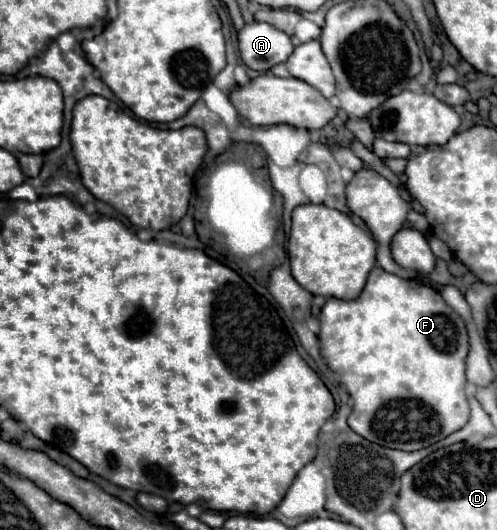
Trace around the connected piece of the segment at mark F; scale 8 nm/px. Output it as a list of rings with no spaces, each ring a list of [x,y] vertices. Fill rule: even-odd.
[[[380,266],[372,268],[362,294],[354,300],[328,298],[320,312],[320,354],[328,368],[340,376],[354,400],[348,426],[386,448],[422,450],[452,432],[460,430],[470,418],[470,406],[464,392],[468,330],[464,320],[444,302],[440,292],[420,280],[394,276]]]

